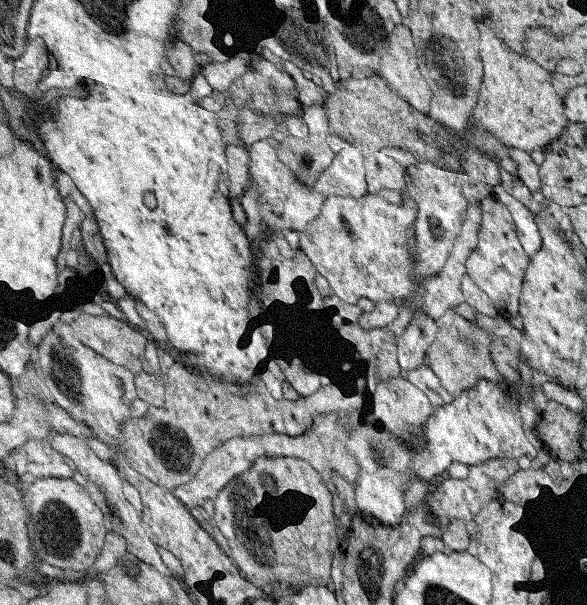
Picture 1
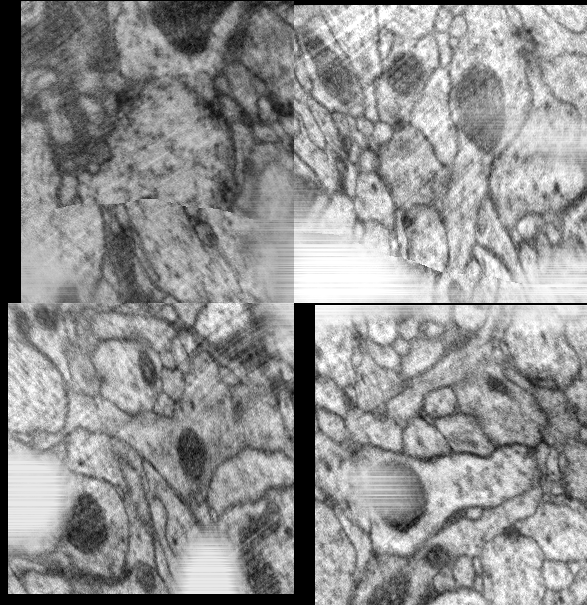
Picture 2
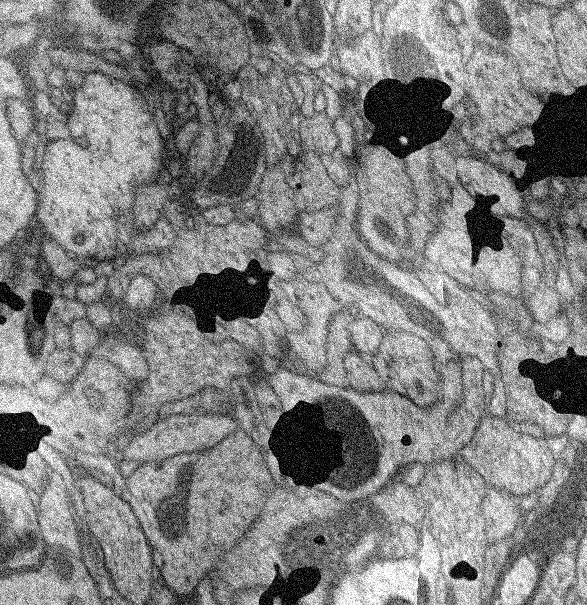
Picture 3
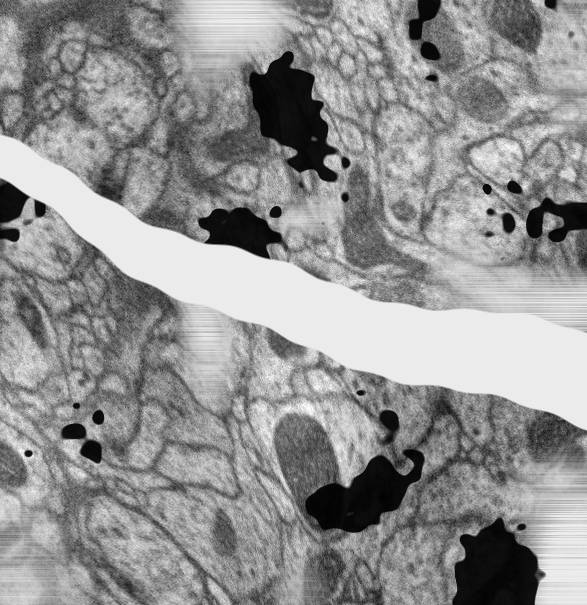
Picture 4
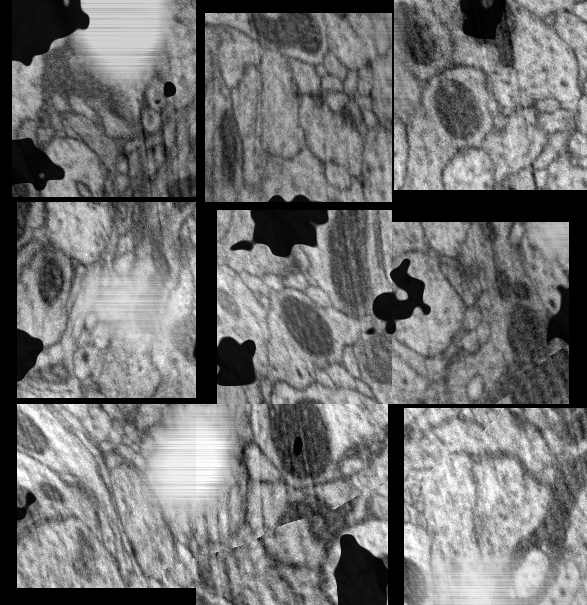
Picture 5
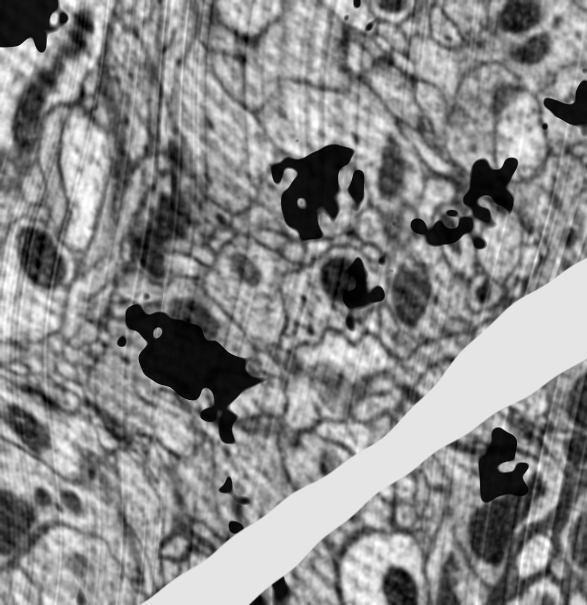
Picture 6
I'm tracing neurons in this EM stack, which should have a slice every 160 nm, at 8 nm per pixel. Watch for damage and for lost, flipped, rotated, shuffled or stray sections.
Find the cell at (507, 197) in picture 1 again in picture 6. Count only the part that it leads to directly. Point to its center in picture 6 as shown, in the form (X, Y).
(522, 149)

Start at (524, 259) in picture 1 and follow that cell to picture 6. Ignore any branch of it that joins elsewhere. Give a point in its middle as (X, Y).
(497, 230)

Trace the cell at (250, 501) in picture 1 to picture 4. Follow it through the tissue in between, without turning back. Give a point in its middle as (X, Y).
(203, 522)

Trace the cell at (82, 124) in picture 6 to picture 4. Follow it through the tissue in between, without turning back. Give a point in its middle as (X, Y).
(44, 227)

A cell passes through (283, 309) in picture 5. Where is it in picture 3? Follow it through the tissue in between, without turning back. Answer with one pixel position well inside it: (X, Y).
(318, 302)

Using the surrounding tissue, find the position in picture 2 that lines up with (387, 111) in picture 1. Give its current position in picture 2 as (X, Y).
(429, 169)

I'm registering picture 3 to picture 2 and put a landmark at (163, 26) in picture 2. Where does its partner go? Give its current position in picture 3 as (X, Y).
(98, 12)

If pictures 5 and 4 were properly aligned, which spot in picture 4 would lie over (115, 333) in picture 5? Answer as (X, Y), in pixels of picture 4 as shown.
(94, 356)

